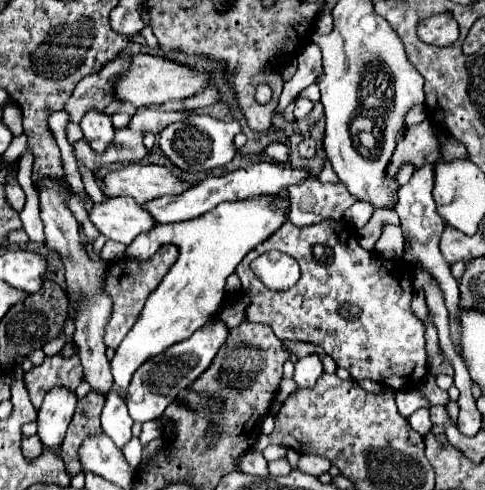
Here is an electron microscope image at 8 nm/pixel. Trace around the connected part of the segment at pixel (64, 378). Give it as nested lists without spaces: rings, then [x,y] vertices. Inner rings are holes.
[[[55,355],[46,357],[41,366],[35,366],[35,370],[27,372],[25,386],[29,390],[33,406],[39,408],[47,390],[55,386],[77,388],[81,376],[83,376],[83,368],[78,355],[71,357]]]

